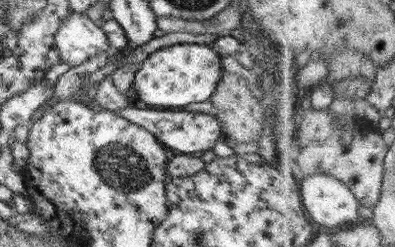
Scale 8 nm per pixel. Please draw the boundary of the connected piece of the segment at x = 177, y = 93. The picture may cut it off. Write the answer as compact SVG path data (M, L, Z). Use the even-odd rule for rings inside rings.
M177 43L147 55L133 76L132 90L138 100L152 108L180 108L192 102L208 100L222 74L220 58L208 45Z

